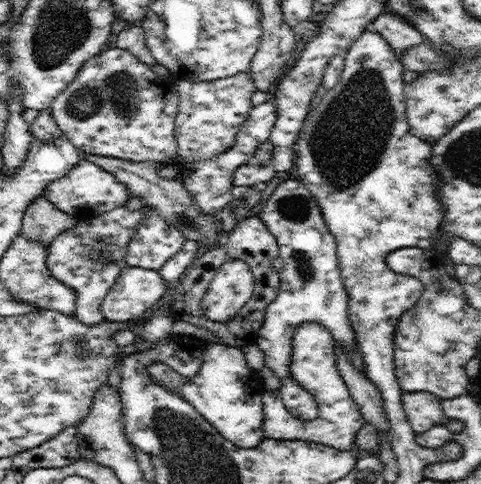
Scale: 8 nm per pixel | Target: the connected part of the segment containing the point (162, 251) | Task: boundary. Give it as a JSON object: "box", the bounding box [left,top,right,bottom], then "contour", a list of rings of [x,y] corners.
{"box":[125,206,187,271],"contour":[[[148,206],[144,209],[145,217],[135,227],[135,235],[127,243],[125,262],[132,267],[160,271],[187,238],[165,221],[158,209]]]}

